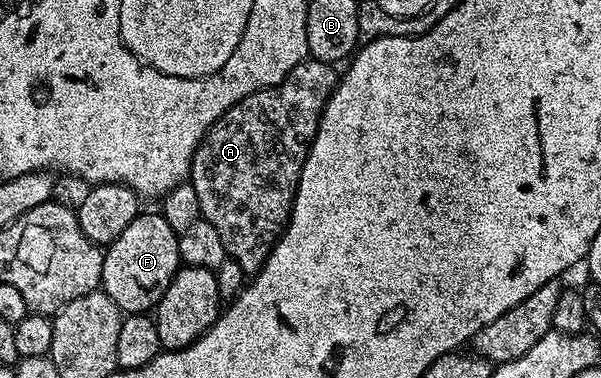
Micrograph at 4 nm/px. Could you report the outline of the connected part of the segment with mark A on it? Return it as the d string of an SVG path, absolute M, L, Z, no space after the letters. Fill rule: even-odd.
M317 59L301 61L279 85L257 90L239 100L207 131L195 152L191 181L199 195L201 216L219 231L226 255L233 258L247 276L256 275L273 251L273 245L285 233L309 143L317 131L325 101L337 86L339 74L335 70L332 63Z

